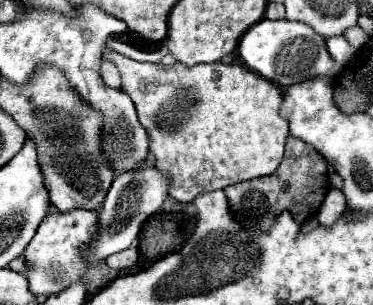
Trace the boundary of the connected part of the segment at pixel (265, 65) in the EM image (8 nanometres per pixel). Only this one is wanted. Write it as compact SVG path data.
M262 18L244 32L238 44L238 52L252 72L264 76L270 82L276 82L282 88L288 88L296 82L306 82L312 76L336 78L342 72L342 64L332 60L328 54L326 40L302 22Z

